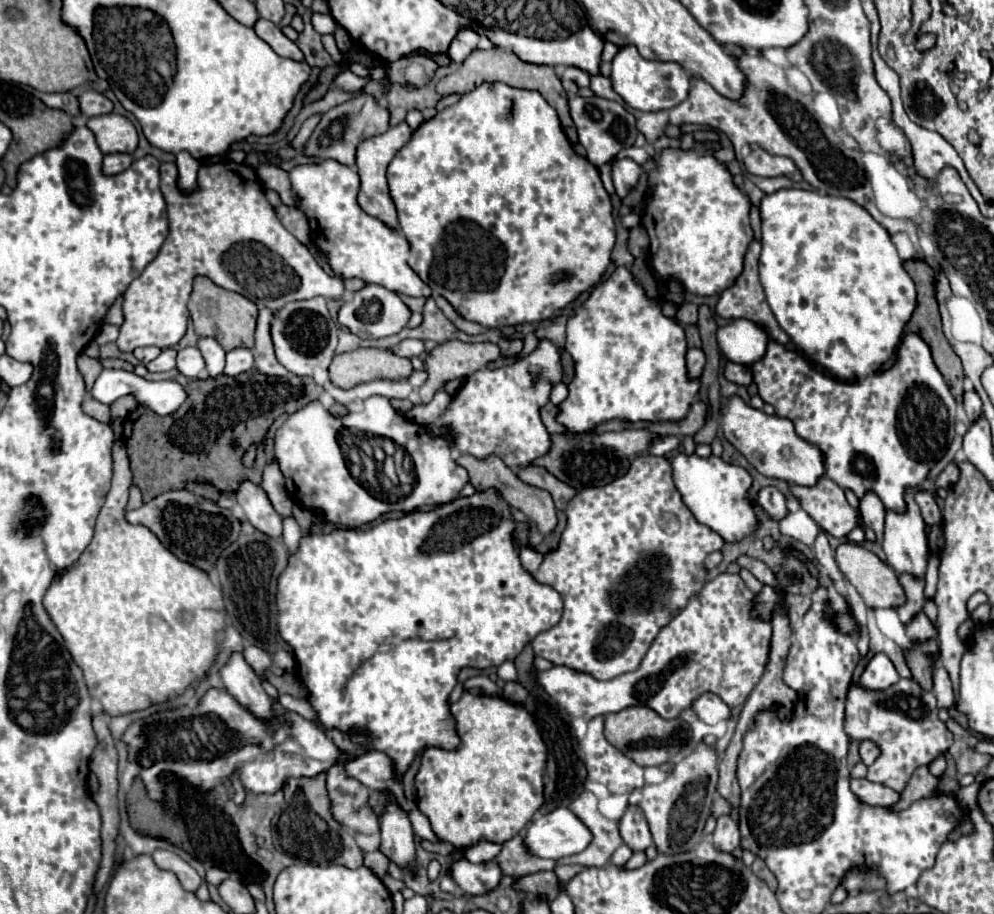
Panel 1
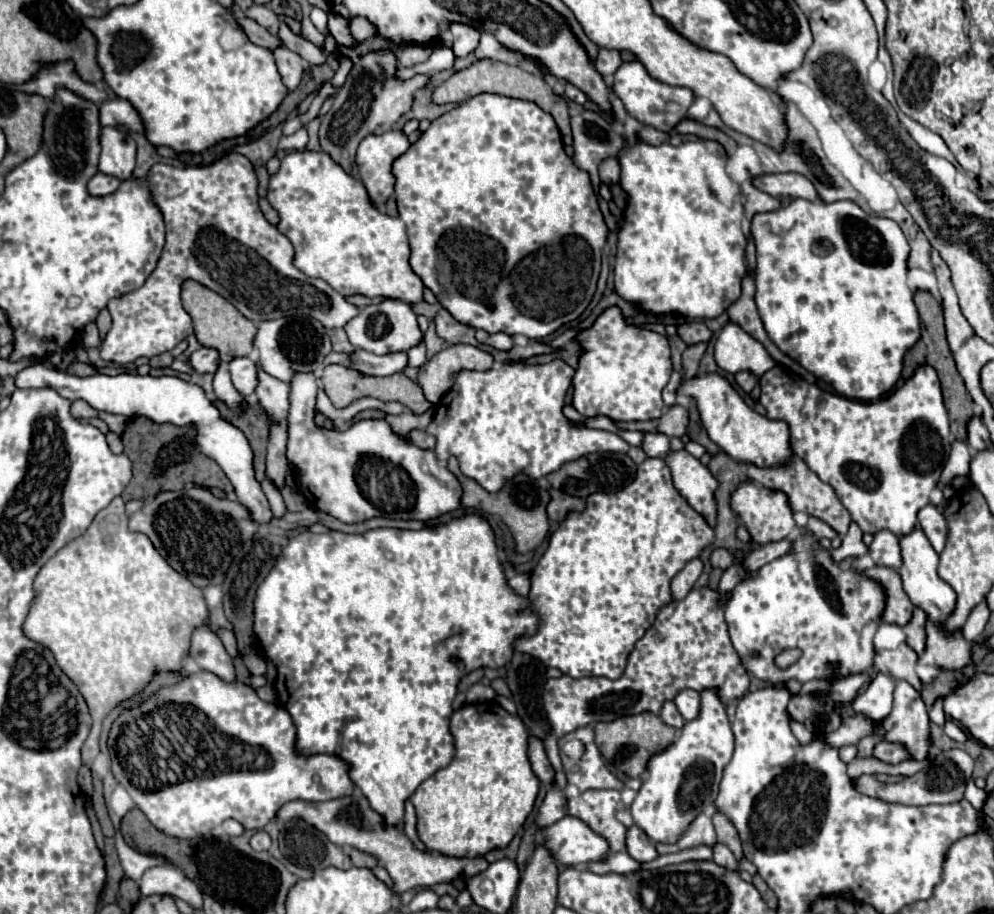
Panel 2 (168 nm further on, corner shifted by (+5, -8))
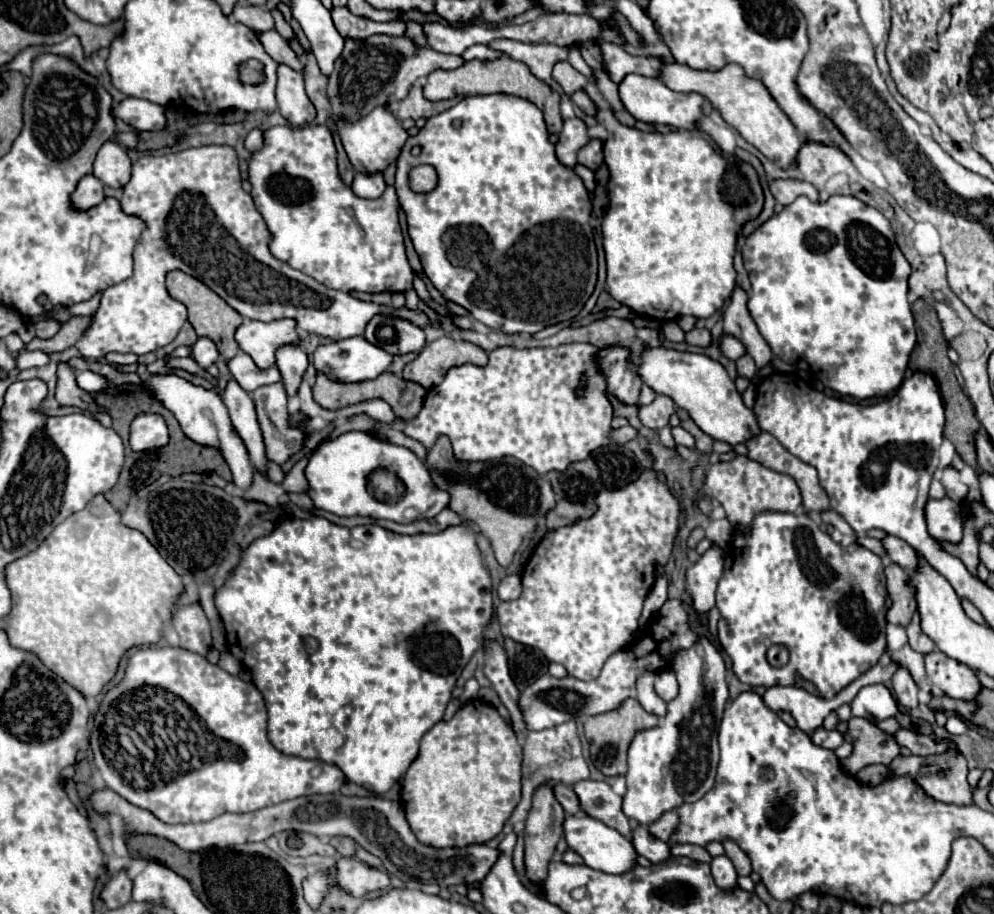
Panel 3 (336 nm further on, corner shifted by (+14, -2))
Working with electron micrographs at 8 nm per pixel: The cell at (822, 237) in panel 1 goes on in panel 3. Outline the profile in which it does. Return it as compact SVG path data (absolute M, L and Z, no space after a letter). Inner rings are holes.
M799 196L795 202L785 206L781 212L773 214L765 224L761 224L747 238L747 244L743 246L743 262L745 262L745 270L749 274L749 280L751 280L749 312L755 320L761 336L767 340L767 344L771 346L775 356L815 374L827 388L839 392L841 396L853 396L857 400L885 396L901 384L903 372L909 362L909 354L917 340L915 338L915 322L913 322L913 314L909 308L909 300L907 300L907 278L909 278L911 266L895 242L895 232L891 230L889 220L877 208L857 200L855 196L831 196L827 202L811 202L807 196ZM755 256L761 258L759 260L761 266L759 266L759 262L755 266L755 262L753 262Z

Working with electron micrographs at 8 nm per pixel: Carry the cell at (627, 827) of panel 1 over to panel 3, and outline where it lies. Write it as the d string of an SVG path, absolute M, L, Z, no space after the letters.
M637 826L633 830L631 844L639 856L645 856L649 862L663 862L669 858L669 844L651 836L647 826Z

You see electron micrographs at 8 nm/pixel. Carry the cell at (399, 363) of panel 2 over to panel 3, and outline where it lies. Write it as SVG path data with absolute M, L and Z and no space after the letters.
M353 336L345 340L337 340L325 346L319 346L315 350L315 366L317 372L325 372L329 378L339 382L361 382L361 380L373 380L381 372L385 372L391 364L393 356L373 344L369 344L363 336Z

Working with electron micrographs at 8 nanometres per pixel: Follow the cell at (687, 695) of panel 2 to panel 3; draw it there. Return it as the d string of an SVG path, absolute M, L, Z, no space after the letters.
M665 668L665 672L655 674L655 690L665 702L671 702L673 698L677 698L679 684L677 684L677 678L675 678L673 670Z

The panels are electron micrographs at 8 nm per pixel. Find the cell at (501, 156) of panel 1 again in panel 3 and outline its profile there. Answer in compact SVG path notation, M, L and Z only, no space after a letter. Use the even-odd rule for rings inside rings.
M487 94L487 96L467 96L461 102L457 102L453 108L427 118L425 126L407 140L399 160L397 160L397 176L395 176L395 190L399 196L399 204L407 216L407 230L409 238L413 242L415 252L419 254L419 260L423 264L425 276L431 280L431 284L443 294L445 300L455 302L469 310L475 320L483 322L489 328L501 330L505 334L535 334L547 326L571 320L579 314L587 298L591 296L595 282L597 282L597 252L595 252L595 242L589 226L589 216L591 216L591 200L589 194L583 186L583 180L575 174L573 168L563 166L557 156L555 156L555 146L549 142L549 132L543 120L543 112L531 104L529 100L517 98L517 96L507 96L507 94ZM419 146L419 154L413 156L411 148ZM419 164L431 164L437 170L437 186L431 192L419 194L409 188L409 172L419 166Z

